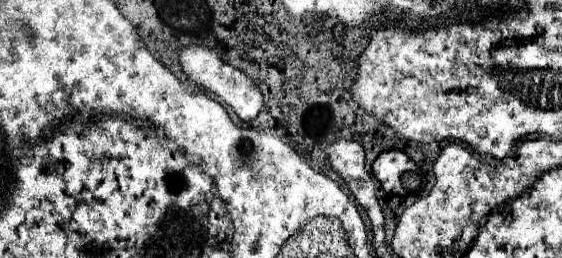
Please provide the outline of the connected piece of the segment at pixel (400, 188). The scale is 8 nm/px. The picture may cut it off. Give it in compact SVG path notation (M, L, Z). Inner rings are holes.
M399 149L383 151L373 163L373 173L387 193L395 193L401 197L419 191L423 185L419 167ZM405 173L407 181L403 183Z

